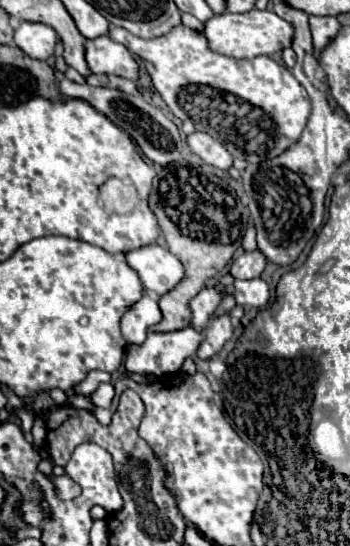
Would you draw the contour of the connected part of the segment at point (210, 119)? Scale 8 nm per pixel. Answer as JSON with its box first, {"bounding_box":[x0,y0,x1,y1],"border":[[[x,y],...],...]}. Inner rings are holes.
{"bounding_box":[108,25,312,163],"border":[[[110,25],[108,37],[144,61],[156,91],[178,119],[190,119],[196,131],[224,141],[222,145],[232,157],[246,159],[248,163],[278,157],[290,143],[298,141],[306,127],[312,111],[310,97],[294,75],[272,57],[234,59],[212,53],[204,35],[184,25],[154,39],[142,39],[122,27]]]}

